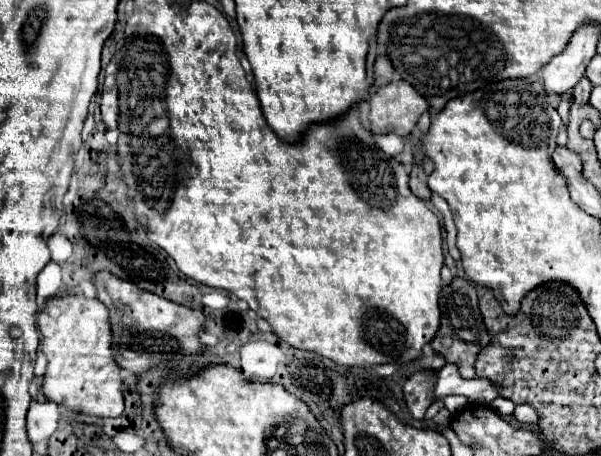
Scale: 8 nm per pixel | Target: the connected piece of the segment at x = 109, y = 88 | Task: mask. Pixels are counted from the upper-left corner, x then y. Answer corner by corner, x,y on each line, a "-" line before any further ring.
109,75
103,83
103,97
101,97
101,113
103,113
103,123
107,129
117,127
119,119
119,89
115,83
115,75

